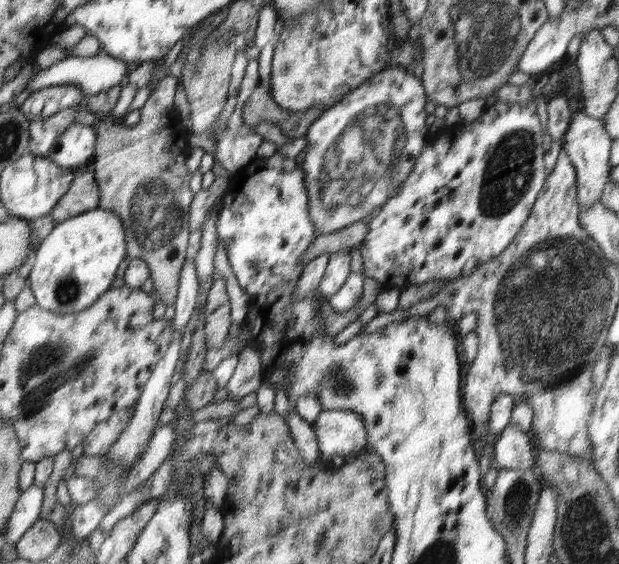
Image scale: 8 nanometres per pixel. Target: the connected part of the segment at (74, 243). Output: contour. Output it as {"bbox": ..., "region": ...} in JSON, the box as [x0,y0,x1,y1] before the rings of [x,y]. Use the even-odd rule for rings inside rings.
{"bbox":[25,208,126,315],"region":[[[96,208],[55,224],[54,229],[46,235],[46,239],[36,250],[36,259],[25,286],[32,289],[35,304],[46,311],[58,315],[81,312],[92,306],[111,287],[118,265],[126,256],[122,222],[112,212]]]}

